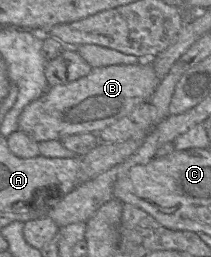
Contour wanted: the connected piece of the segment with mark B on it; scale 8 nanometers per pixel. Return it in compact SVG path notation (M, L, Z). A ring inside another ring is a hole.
M150 60L130 65L92 68L91 72L69 84L48 87L38 99L29 103L18 118L18 130L34 141L61 140L83 133L98 134L128 115L137 105L149 102L160 83Z

